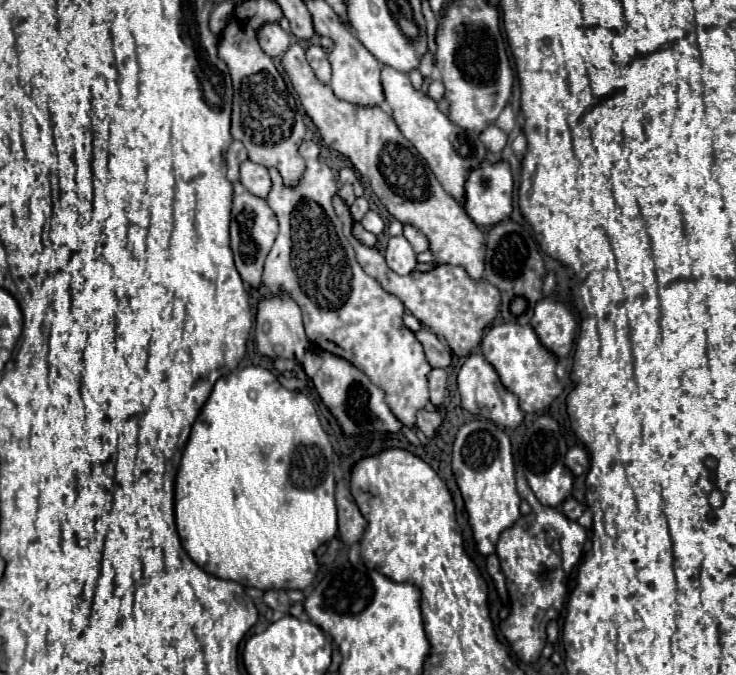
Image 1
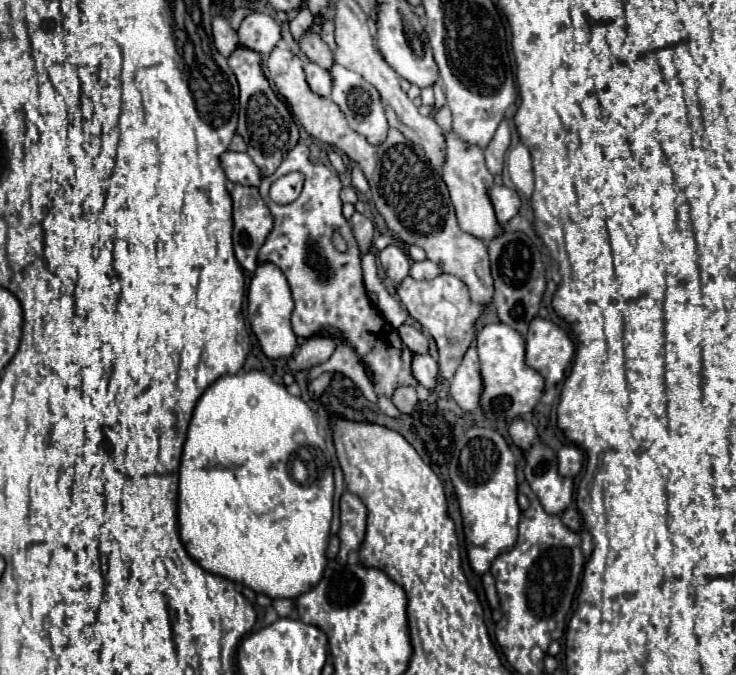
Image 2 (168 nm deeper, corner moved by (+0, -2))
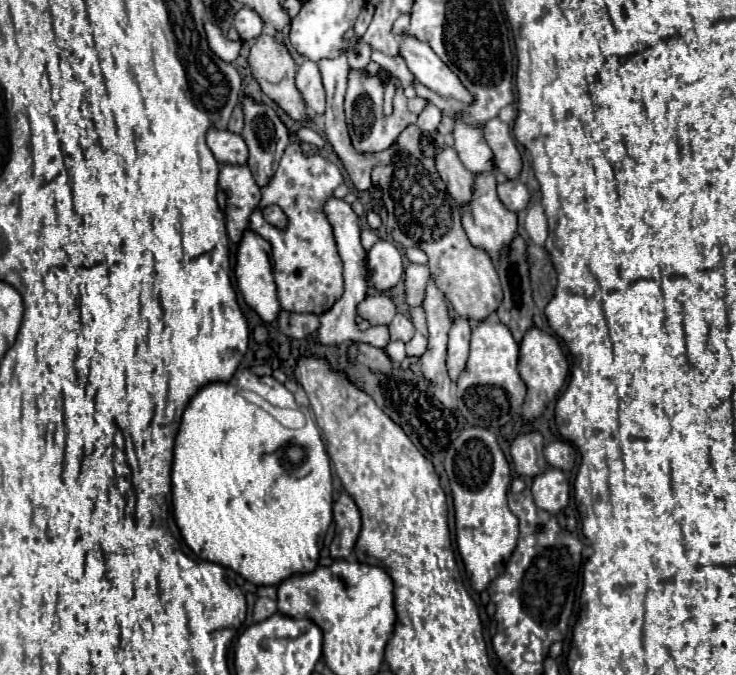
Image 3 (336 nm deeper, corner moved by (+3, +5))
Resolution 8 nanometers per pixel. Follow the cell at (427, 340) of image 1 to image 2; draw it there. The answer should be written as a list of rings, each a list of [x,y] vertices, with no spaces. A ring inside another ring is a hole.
[[[401,325],[401,327],[397,329],[397,333],[401,335],[403,343],[405,343],[413,353],[419,353],[419,355],[429,353],[429,341],[427,341],[427,337],[425,337],[419,329],[415,329],[415,327],[411,327],[411,325]]]

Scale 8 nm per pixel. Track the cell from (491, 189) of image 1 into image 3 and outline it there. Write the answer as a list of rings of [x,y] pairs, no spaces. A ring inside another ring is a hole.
[[[506,180],[504,184],[500,184],[498,186],[498,196],[500,196],[502,204],[512,212],[524,210],[530,202],[530,194],[528,194],[526,184],[522,184],[518,180]]]

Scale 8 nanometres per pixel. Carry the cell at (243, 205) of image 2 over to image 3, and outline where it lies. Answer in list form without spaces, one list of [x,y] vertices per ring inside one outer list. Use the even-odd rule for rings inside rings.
[[[222,164],[218,186],[226,194],[226,232],[238,244],[250,224],[250,212],[260,204],[260,188],[248,166]]]

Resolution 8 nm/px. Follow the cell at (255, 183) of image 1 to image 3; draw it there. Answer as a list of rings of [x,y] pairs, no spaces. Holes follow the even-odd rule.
[[[210,128],[206,140],[208,140],[208,148],[212,150],[212,154],[220,164],[246,164],[248,148],[238,134],[230,130]]]

